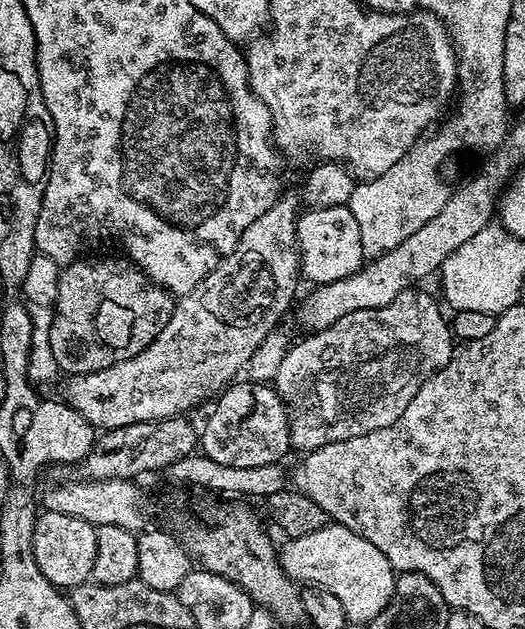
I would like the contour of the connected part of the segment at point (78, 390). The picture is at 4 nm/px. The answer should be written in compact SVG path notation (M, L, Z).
M281 193L276 203L265 214L258 216L246 232L242 232L235 252L223 258L218 268L206 275L194 292L183 295L173 305L166 328L162 328L162 332L158 332L156 339L145 350L138 352L138 356L98 372L71 375L63 394L68 405L73 406L97 431L103 432L139 422L177 417L181 412L188 412L184 410L190 409L195 402L208 397L211 399L217 392L223 391L239 375L236 373L249 365L268 334L280 326L280 317L291 308L292 301L293 306L297 301L296 281L301 281L302 271L300 247L296 245L298 198L295 193L292 194Z

